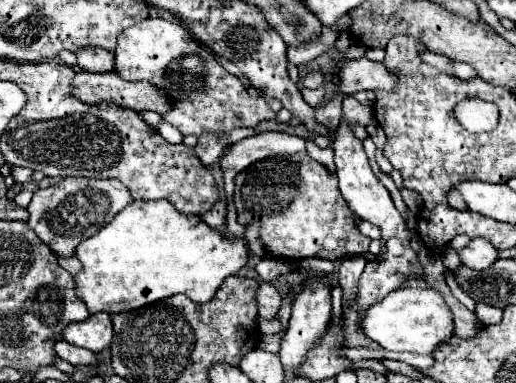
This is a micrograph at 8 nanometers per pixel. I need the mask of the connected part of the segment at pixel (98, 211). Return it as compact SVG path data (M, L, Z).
M66 177L48 189L34 193L28 205L28 225L58 257L72 257L76 247L100 231L110 219L132 201L130 191L116 179L86 179Z

